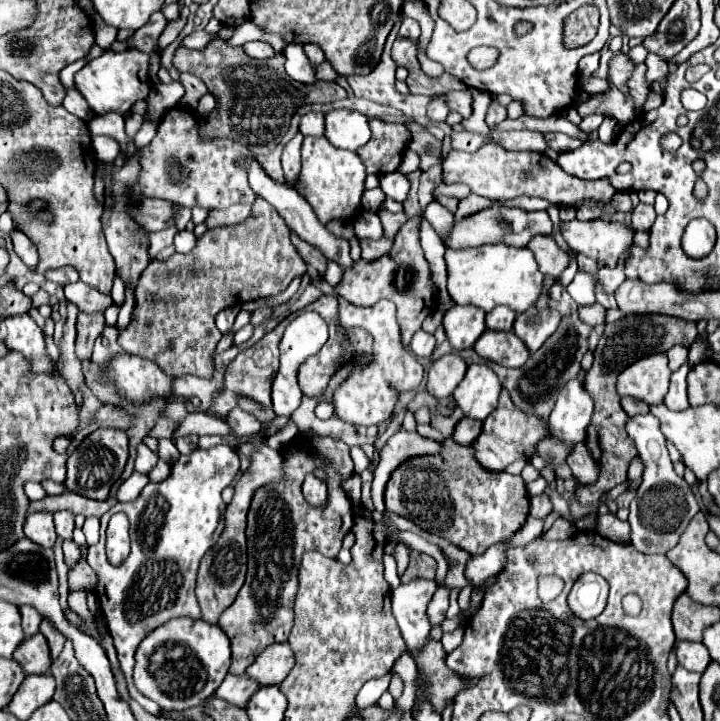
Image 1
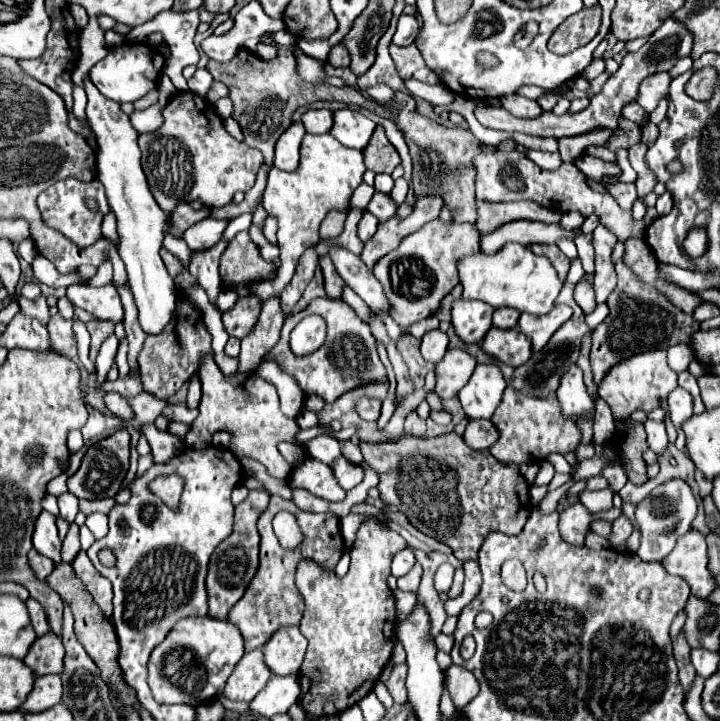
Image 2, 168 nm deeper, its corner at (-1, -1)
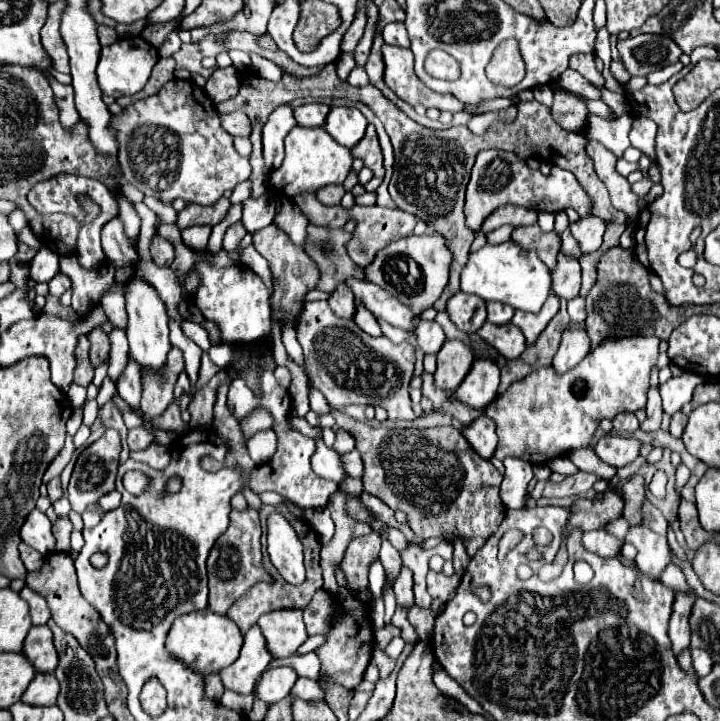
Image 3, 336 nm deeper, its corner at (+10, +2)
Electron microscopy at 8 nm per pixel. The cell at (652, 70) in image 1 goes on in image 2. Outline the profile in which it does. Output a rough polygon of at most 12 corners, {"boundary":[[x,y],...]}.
{"boundary":[[653,75],[641,83],[637,101],[647,113],[667,95],[671,75]]}

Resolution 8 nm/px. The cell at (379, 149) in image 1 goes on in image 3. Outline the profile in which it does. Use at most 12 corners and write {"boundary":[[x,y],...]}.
{"boundary":[[372,124],[352,148],[374,176],[384,176],[382,150]]}

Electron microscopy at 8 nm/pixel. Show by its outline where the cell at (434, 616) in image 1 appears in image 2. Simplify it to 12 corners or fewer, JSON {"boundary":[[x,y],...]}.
{"boundary":[[443,563],[435,573],[435,589],[449,591],[453,565]]}

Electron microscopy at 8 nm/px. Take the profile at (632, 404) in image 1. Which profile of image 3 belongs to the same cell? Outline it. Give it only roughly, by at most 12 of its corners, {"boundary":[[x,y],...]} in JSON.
{"boundary":[[620,412],[612,420],[612,430],[632,434],[638,420],[630,412]]}

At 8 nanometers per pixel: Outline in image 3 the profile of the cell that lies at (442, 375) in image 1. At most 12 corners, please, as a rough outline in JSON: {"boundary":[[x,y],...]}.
{"boundary":[[446,340],[434,384],[456,390],[474,362],[470,346]]}

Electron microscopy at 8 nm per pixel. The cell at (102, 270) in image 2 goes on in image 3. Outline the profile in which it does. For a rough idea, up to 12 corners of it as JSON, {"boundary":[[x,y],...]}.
{"boundary":[[40,248],[30,264],[34,282],[50,282],[60,272],[58,256]]}

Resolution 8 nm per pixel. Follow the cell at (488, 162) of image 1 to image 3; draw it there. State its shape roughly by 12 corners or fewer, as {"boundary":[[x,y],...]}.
{"boundary":[[482,150],[466,190],[476,232],[502,204],[536,212],[574,208],[592,198],[574,174],[544,176],[514,152]]}

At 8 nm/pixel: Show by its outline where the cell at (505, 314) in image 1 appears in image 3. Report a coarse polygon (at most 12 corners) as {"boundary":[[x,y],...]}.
{"boundary":[[488,302],[488,322],[508,324],[514,308],[502,302]]}

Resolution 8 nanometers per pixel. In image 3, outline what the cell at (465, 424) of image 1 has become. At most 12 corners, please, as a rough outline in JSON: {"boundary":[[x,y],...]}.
{"boundary":[[488,416],[462,426],[462,436],[486,460],[498,436]]}

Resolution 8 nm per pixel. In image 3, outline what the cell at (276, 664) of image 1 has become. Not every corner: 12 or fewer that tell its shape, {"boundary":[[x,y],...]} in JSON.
{"boundary":[[302,610],[264,614],[258,626],[272,658],[308,638]]}

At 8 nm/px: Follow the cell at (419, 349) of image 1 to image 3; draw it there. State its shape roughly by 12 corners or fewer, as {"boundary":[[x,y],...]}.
{"boundary":[[422,320],[414,330],[418,348],[436,354],[444,344],[438,322]]}

